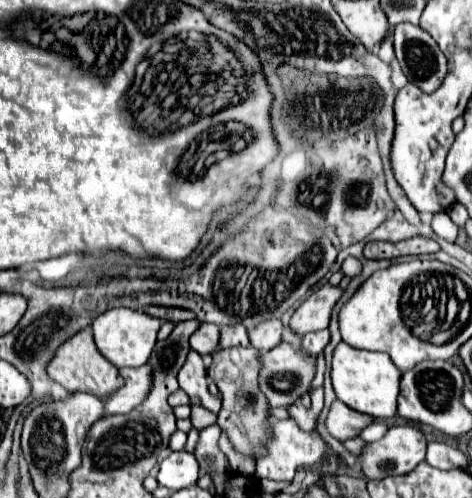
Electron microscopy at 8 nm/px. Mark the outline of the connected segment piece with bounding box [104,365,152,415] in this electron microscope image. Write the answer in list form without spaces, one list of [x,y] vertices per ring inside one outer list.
[[[148,365],[136,369],[120,369],[124,377],[124,387],[120,387],[104,405],[106,413],[128,413],[138,407],[148,396],[152,385],[152,369]]]

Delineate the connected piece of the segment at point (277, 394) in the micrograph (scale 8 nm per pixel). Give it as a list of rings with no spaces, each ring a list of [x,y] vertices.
[[[280,343],[274,349],[262,353],[262,371],[260,371],[260,389],[270,401],[270,407],[290,407],[310,391],[312,379],[316,373],[316,357],[306,355],[302,349],[294,349],[290,343]]]

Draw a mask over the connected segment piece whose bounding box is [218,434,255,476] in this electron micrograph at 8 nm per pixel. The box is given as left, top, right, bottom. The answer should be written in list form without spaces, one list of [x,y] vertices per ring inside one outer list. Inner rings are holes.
[[[225,435],[219,439],[220,450],[228,457],[229,467],[232,471],[250,476],[255,472],[255,459],[254,457],[247,456],[244,457],[242,454],[238,453],[233,449],[232,444],[227,439]]]

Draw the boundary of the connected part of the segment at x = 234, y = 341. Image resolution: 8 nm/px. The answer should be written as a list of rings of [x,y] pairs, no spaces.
[[[242,323],[236,325],[224,325],[220,331],[220,347],[248,347],[250,341],[246,337],[246,327]]]

